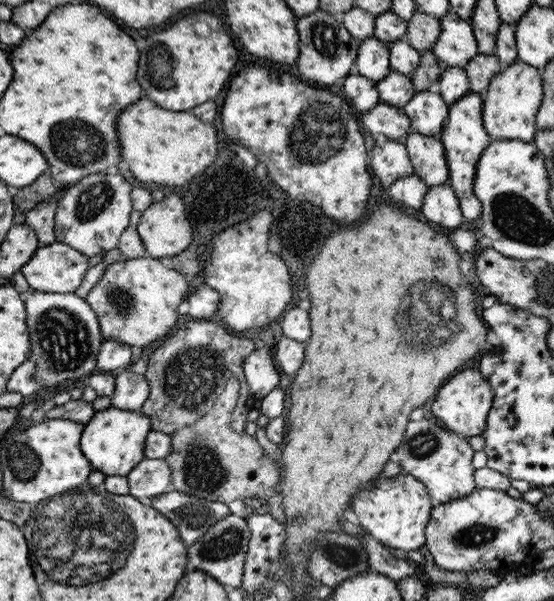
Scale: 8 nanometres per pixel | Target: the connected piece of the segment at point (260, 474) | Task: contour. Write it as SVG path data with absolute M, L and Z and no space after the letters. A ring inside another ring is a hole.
M230 377L212 408L202 418L188 426L176 428L170 434L170 451L163 459L170 469L170 482L174 491L228 505L236 499L262 499L266 489L273 489L279 483L281 468L275 465L277 454L264 455L253 436L230 428L230 416L238 392L238 379Z

